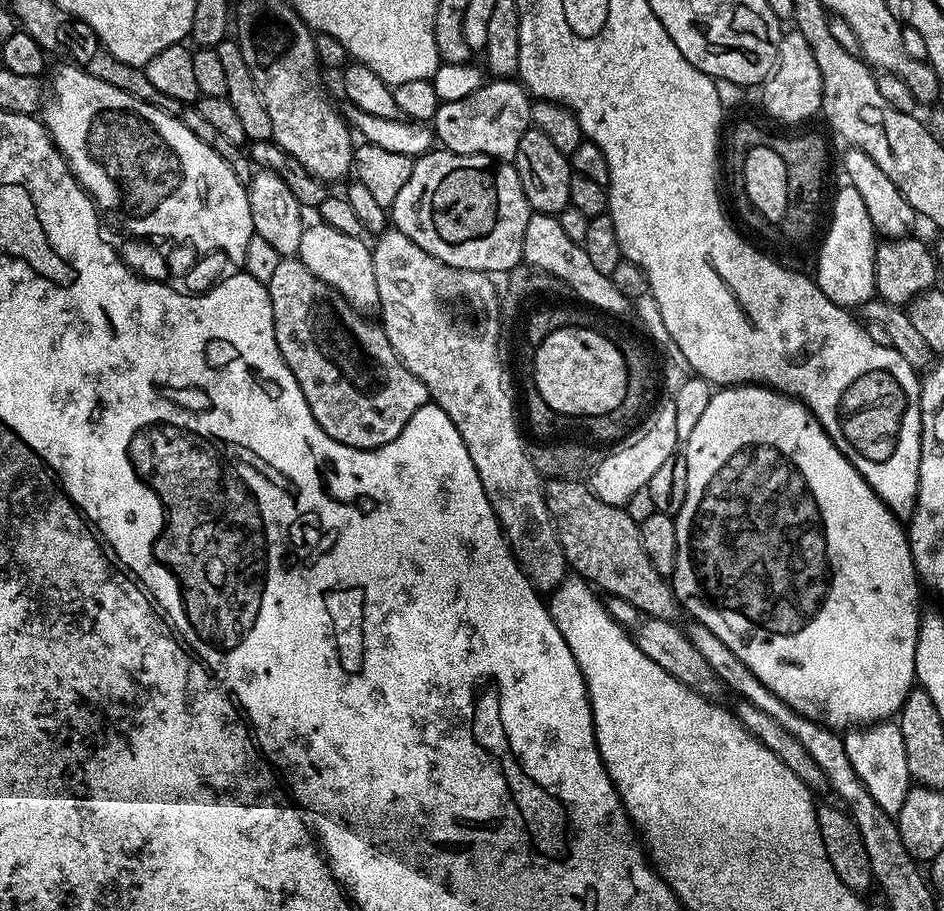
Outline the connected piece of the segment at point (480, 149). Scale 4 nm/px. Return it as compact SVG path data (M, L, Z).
M492 78L481 83L478 90L474 90L466 98L458 98L454 102L443 102L439 105L434 117L434 136L440 140L445 149L458 154L471 156L490 156L493 160L511 161L518 150L518 142L522 134L527 132L532 123L532 105L529 93L523 83L512 78Z

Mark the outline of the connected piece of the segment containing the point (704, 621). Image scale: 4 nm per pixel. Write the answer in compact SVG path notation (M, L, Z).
M737 384L713 391L706 411L702 418L698 418L698 426L690 430L690 438L683 445L682 453L686 458L687 489L682 508L674 517L678 558L670 577L679 607L683 611L685 608L695 623L718 634L718 638L722 638L722 642L726 642L726 646L730 646L730 650L754 670L758 682L778 694L778 698L785 700L798 714L818 724L827 724L833 730L848 730L895 717L916 684L914 654L922 615L922 584L916 575L905 525L880 501L878 494L874 494L866 478L854 470L838 446L834 446L816 415L795 396L786 396L775 388Z

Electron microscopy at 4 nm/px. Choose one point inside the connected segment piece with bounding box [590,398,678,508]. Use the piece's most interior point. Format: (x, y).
(619, 475)

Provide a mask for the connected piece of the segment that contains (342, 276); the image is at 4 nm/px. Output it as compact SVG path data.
M323 222L309 223L302 234L298 259L322 282L326 282L342 298L357 310L375 309L380 303L378 282L374 278L374 262L371 247L358 236L341 234L334 226Z

